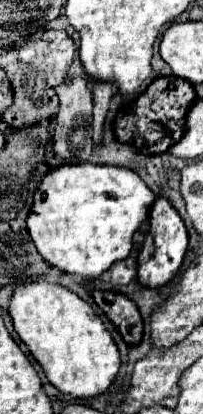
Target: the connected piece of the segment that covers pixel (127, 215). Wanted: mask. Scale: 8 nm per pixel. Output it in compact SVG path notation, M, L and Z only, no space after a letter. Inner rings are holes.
M60 165L50 169L32 201L26 219L28 233L46 263L64 273L100 277L132 249L132 235L148 217L154 193L128 167L118 165Z

